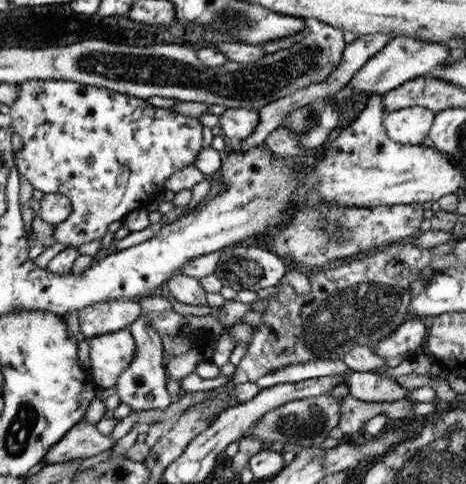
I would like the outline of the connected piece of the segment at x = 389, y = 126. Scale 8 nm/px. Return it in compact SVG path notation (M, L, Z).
M407 107L388 112L381 125L391 141L404 147L419 145L428 134L433 115L423 107Z

